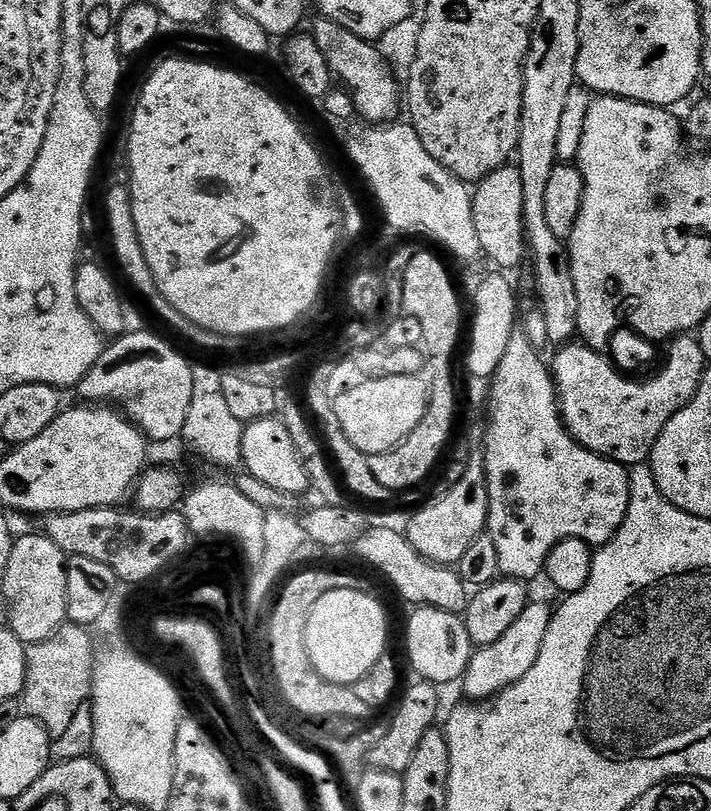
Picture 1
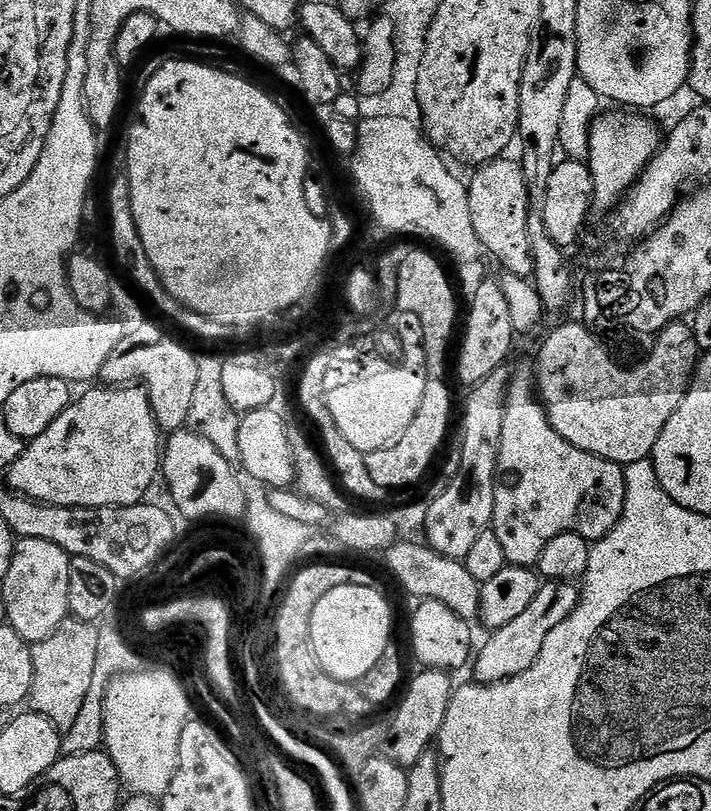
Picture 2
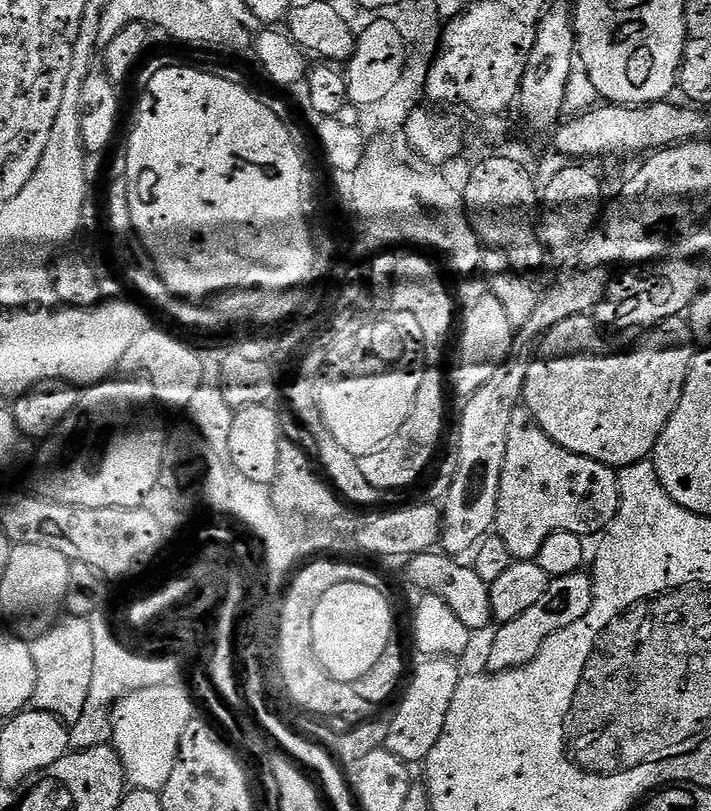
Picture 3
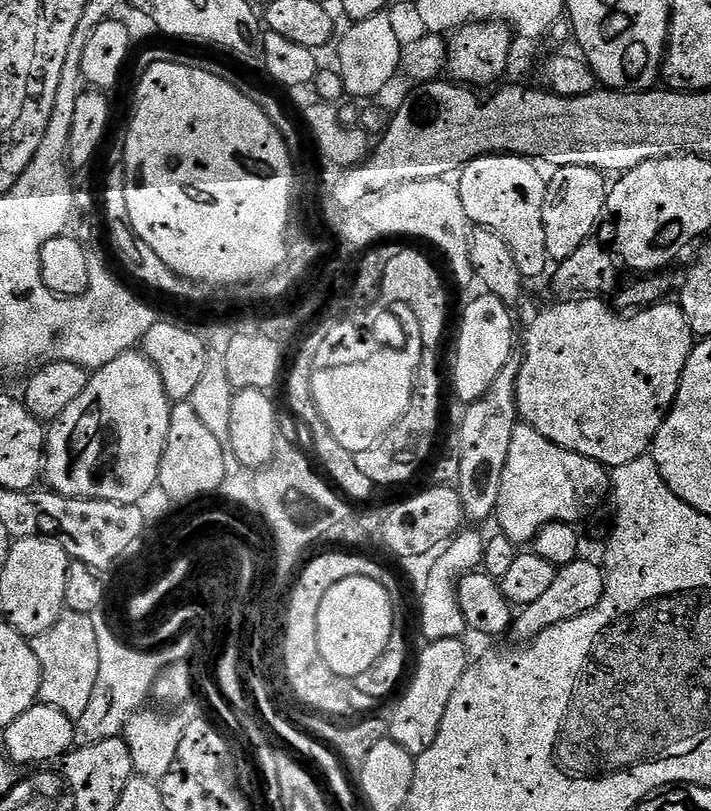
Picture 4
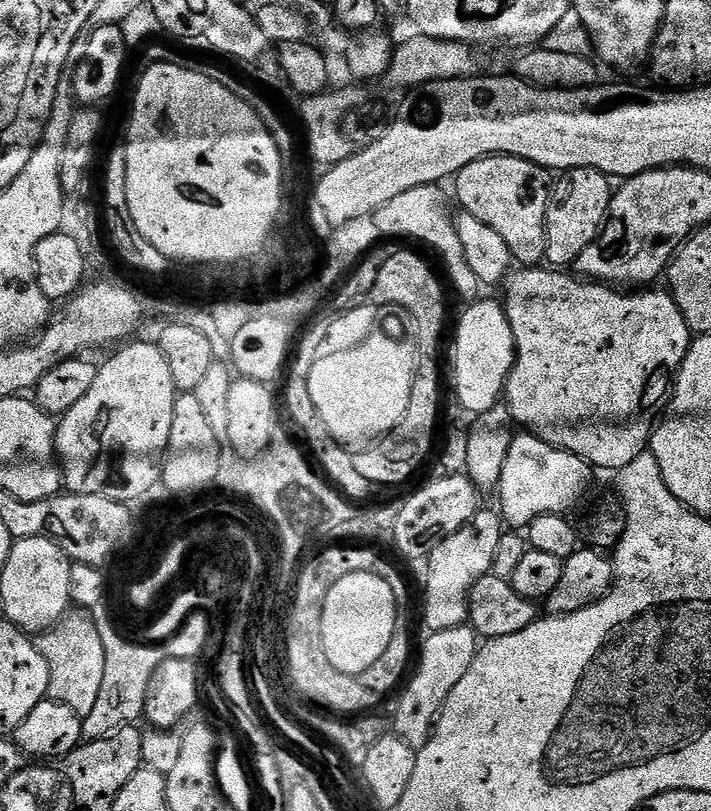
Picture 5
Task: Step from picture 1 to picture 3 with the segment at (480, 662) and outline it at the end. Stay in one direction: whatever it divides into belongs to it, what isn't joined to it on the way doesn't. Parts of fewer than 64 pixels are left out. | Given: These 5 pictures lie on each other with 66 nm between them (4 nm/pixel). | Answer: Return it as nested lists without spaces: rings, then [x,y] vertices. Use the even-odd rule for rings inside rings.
[[[587,571],[549,579],[546,594],[542,594],[542,598],[538,598],[538,602],[534,602],[526,614],[518,614],[518,618],[497,627],[496,637],[488,648],[487,671],[495,674],[528,664],[555,632],[578,622],[578,618],[586,618],[586,610],[590,610],[591,605],[592,577]]]

